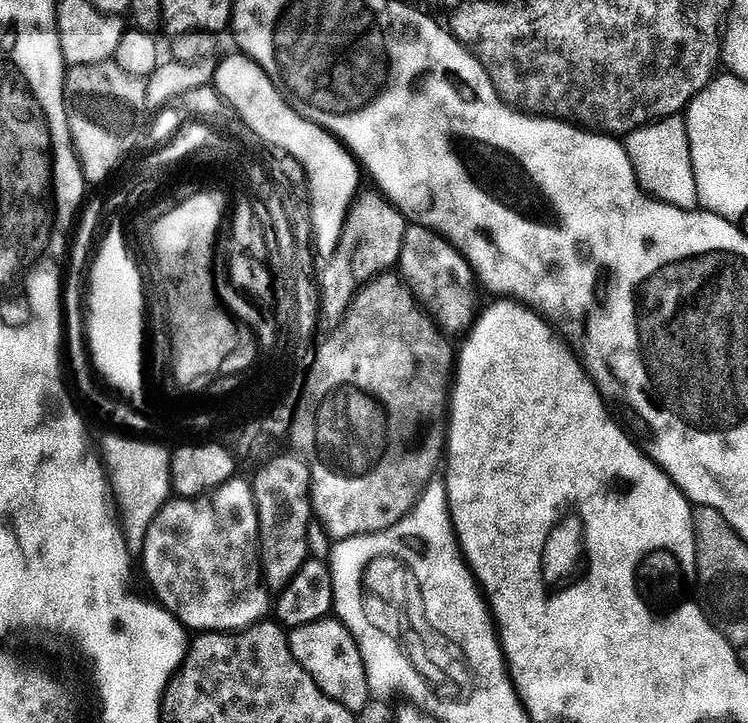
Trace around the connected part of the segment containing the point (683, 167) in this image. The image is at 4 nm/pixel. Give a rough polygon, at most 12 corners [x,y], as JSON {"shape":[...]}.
{"shape":[[687,121],[632,132],[641,188],[693,211],[699,200]]}

